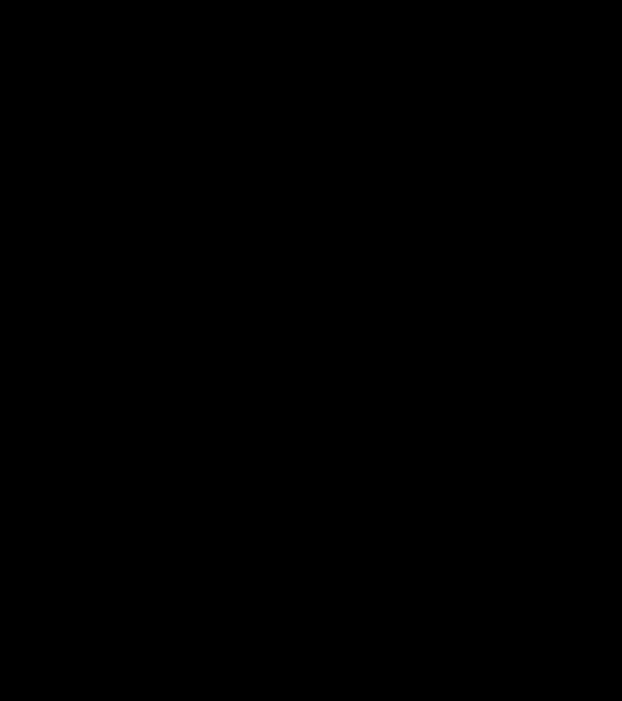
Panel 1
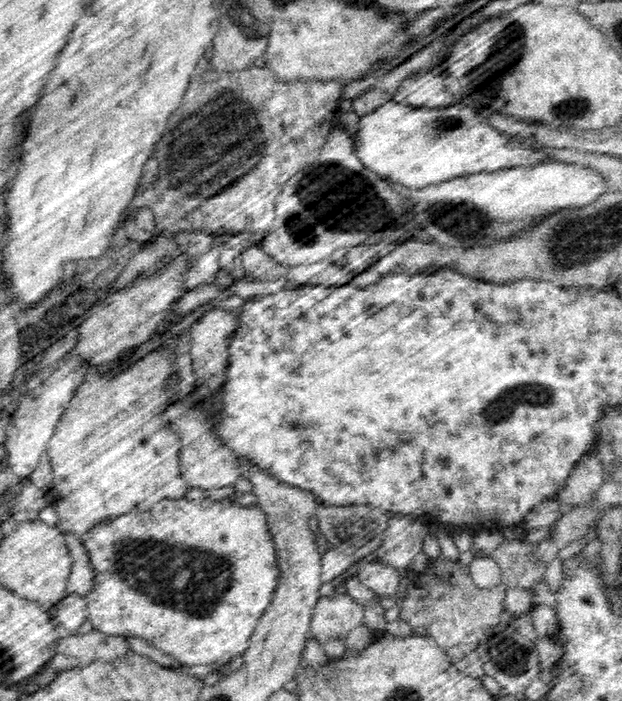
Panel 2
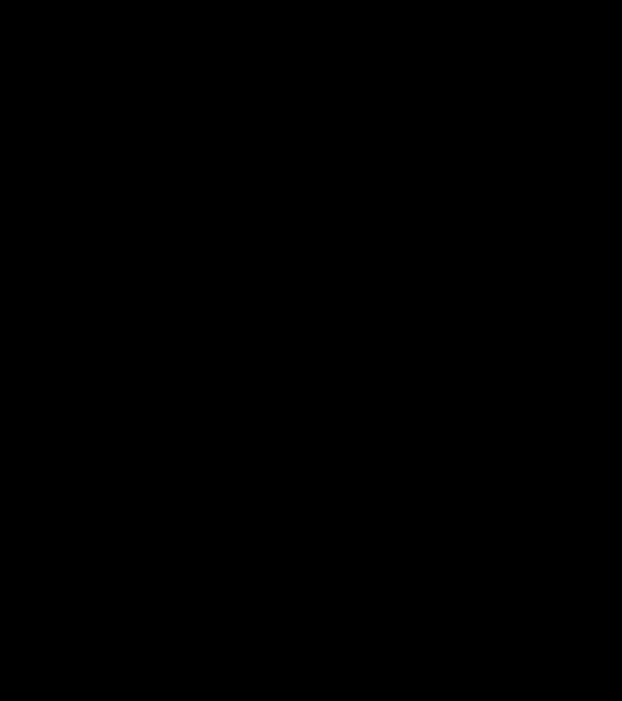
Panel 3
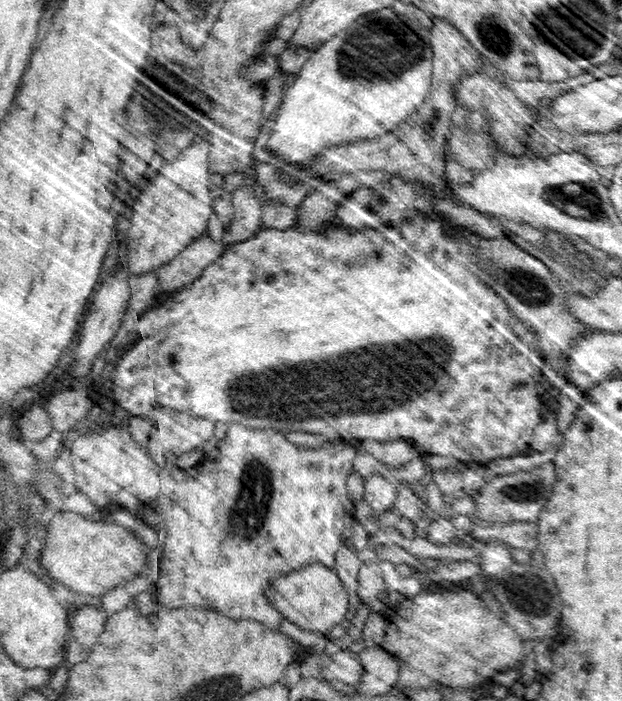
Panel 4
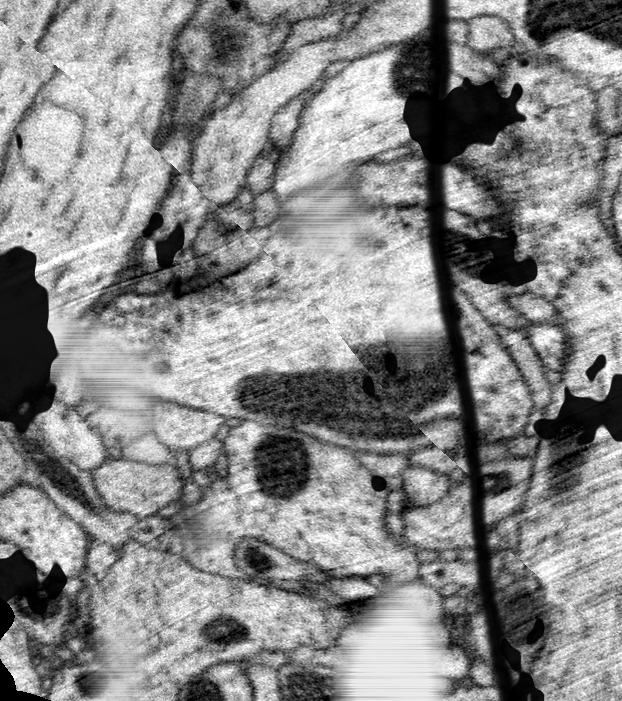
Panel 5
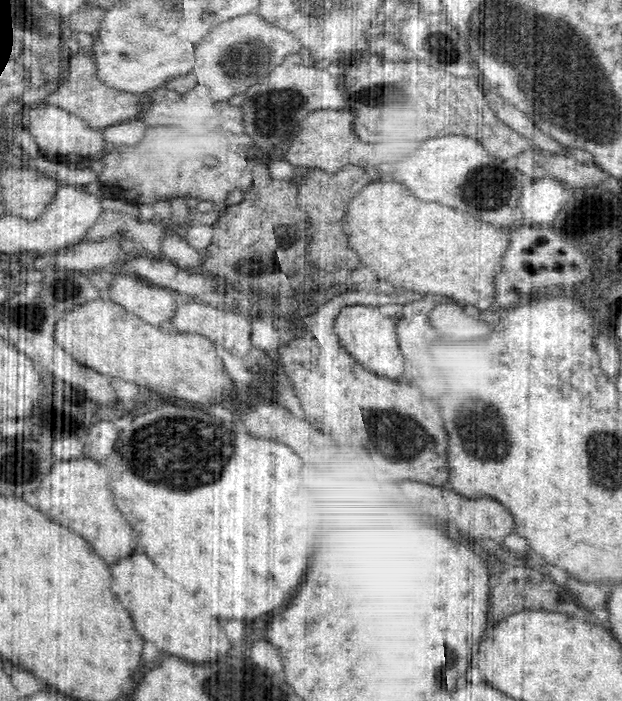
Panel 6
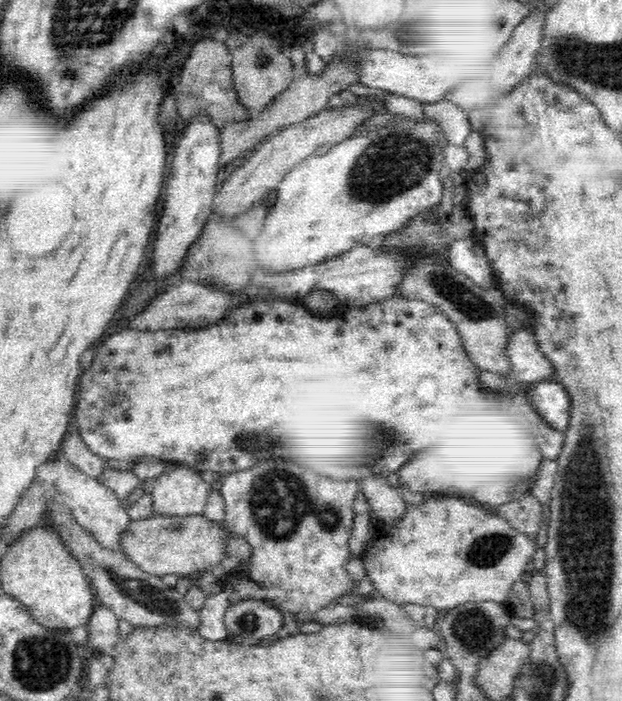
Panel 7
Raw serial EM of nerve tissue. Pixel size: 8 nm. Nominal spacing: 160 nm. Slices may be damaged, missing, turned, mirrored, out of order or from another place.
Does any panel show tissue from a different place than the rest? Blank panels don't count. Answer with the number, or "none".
6

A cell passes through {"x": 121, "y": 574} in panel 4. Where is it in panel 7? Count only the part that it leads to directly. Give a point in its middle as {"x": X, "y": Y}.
{"x": 161, "y": 545}

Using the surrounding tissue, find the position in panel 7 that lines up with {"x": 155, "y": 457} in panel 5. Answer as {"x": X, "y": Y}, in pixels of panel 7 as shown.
{"x": 156, "y": 517}

